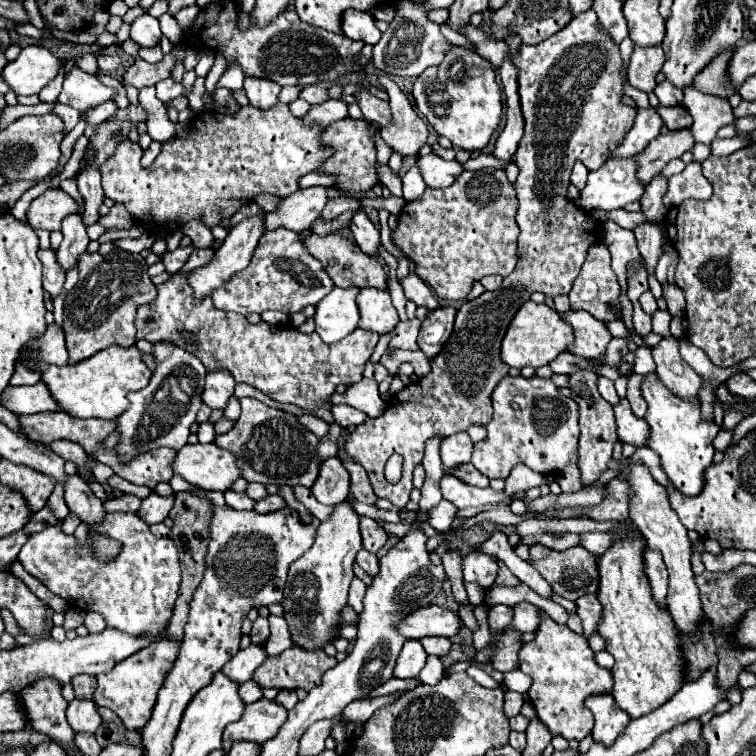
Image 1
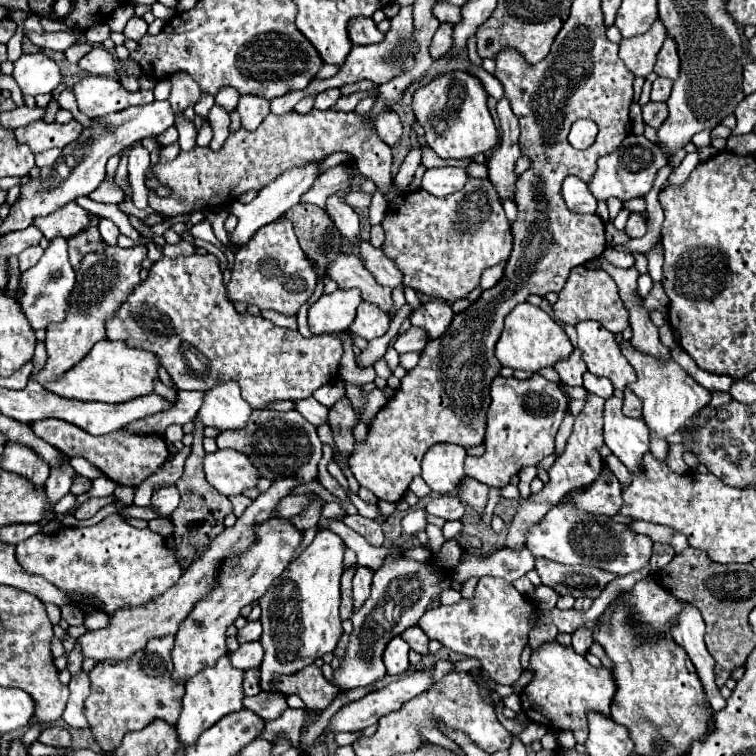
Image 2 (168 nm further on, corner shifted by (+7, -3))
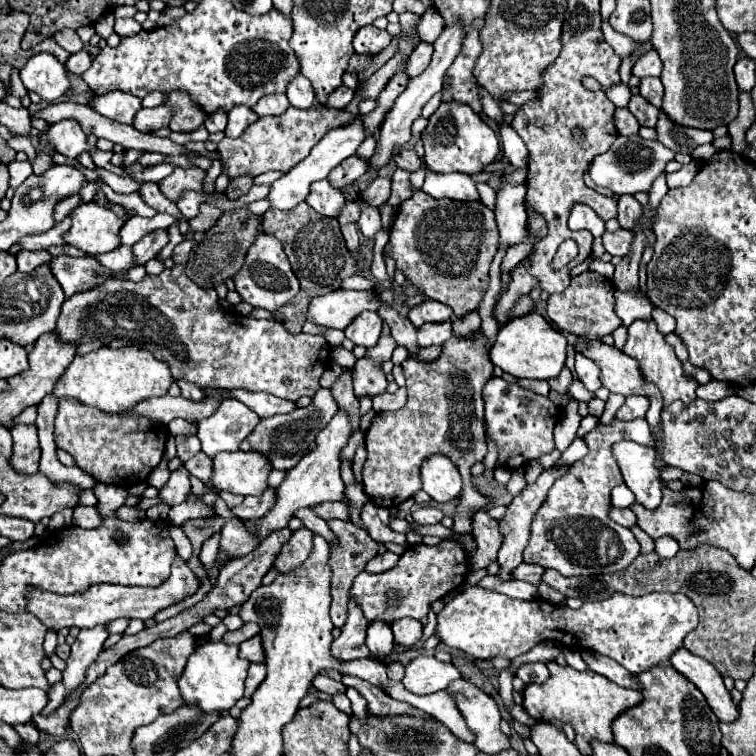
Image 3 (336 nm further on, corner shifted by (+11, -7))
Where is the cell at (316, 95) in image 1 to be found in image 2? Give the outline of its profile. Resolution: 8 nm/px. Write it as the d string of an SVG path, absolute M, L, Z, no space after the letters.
M329 88L329 90L325 90L325 92L315 96L315 108L317 110L327 110L327 108L331 108L339 100L339 96L341 96L339 88Z

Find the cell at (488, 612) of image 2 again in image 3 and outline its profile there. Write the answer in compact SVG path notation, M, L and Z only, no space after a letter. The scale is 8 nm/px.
M471 586L463 592L459 592L457 596L453 596L443 610L437 614L437 628L435 628L435 636L449 648L461 650L465 654L469 654L471 658L517 658L525 652L529 652L531 646L543 642L543 640L557 640L563 646L569 648L587 648L599 654L605 654L613 660L617 660L621 666L625 666L631 674L639 674L651 666L657 664L667 664L669 656L681 648L683 638L695 630L699 624L699 614L695 604L691 604L691 600L683 594L667 594L667 592L653 592L647 596L627 596L621 592L615 592L609 600L603 602L585 602L579 610L571 610L571 608L563 608L563 606L553 606L547 604L545 600L513 600L497 590L487 590L483 586Z

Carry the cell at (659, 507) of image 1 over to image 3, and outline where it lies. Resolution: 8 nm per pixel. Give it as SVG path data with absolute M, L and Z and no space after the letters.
M683 646L671 656L671 664L703 692L707 704L721 722L733 722L737 718L737 706L733 704L729 690L725 688L723 678L713 668L713 664L709 664L705 658L691 654Z

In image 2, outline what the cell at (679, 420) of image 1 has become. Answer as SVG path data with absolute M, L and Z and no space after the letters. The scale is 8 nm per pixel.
M623 340L619 348L621 348L621 354L635 368L637 380L629 384L629 388L643 402L643 420L651 430L651 452L655 454L655 458L665 462L667 446L669 446L665 442L665 436L677 432L681 426L687 424L691 416L695 416L703 406L707 406L711 400L711 392L705 390L699 382L695 382L695 378L689 372L685 372L679 364L675 364L673 358L655 360L653 356L645 356L643 352L637 352L637 348L633 348L631 342L627 340Z

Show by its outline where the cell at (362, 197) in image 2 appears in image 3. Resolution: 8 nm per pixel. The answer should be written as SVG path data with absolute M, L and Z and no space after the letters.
M377 176L375 180L369 182L369 186L363 192L359 192L359 198L371 206L381 206L387 202L389 192L391 192L391 180Z

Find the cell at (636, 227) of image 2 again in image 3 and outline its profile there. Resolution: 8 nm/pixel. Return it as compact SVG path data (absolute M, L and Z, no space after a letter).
M621 196L619 198L619 216L617 216L617 220L619 220L621 228L633 230L641 220L641 212L643 212L643 208L633 196Z

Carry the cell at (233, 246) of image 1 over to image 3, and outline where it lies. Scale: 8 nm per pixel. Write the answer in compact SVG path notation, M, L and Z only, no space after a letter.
M355 120L353 124L347 124L345 128L335 128L333 132L325 134L325 136L317 142L317 146L313 146L311 154L309 154L305 160L301 160L297 166L293 166L289 172L285 172L279 180L275 180L275 182L271 184L269 194L267 194L265 200L269 202L271 208L285 210L285 212L287 212L287 210L293 210L299 202L303 202L303 200L309 196L309 186L311 186L315 180L327 178L327 174L329 174L335 166L339 166L345 158L353 156L355 150L359 148L359 144L361 144L363 140L365 140L365 136L363 136L363 128L361 128L361 122L359 122L359 120Z

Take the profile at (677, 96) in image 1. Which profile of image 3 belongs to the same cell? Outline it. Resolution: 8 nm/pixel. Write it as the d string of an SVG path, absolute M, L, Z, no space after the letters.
M643 78L641 80L641 86L639 86L639 90L641 90L641 96L647 100L647 102L651 102L653 106L661 106L661 98L663 98L663 84L661 84L661 80L659 78Z

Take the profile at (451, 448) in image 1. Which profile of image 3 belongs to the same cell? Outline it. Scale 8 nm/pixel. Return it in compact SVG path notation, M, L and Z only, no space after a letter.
M433 454L423 462L421 480L423 480L423 490L435 502L449 502L457 498L463 486L459 468L445 454L443 456Z

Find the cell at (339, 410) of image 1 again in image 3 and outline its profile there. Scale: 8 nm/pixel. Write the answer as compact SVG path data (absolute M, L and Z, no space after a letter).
M231 390L231 398L241 400L243 404L247 404L255 414L259 414L261 418L267 416L275 416L275 414L289 414L293 410L297 410L297 404L291 400L281 400L277 396L265 394L265 392L245 392L245 390Z

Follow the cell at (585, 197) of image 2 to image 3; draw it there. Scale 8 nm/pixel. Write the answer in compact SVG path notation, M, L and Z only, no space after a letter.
M573 204L569 214L569 228L571 230L589 230L593 236L601 236L605 232L605 222L589 208L587 204Z

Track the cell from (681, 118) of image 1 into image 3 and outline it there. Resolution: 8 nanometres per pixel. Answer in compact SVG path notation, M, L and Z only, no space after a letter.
M633 96L631 102L629 102L629 110L639 120L641 126L655 128L657 120L659 120L659 108L655 108L653 104L649 104L643 96Z

